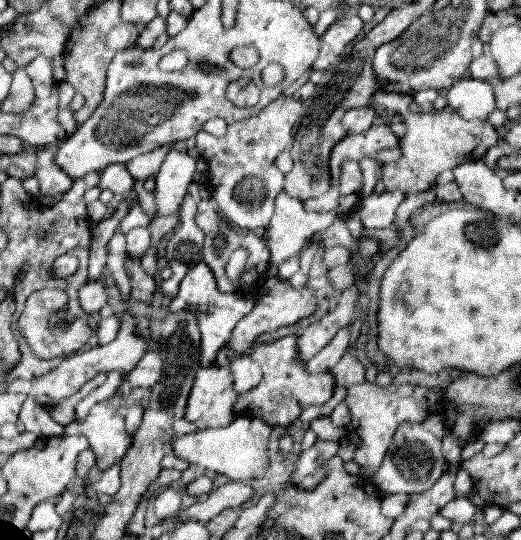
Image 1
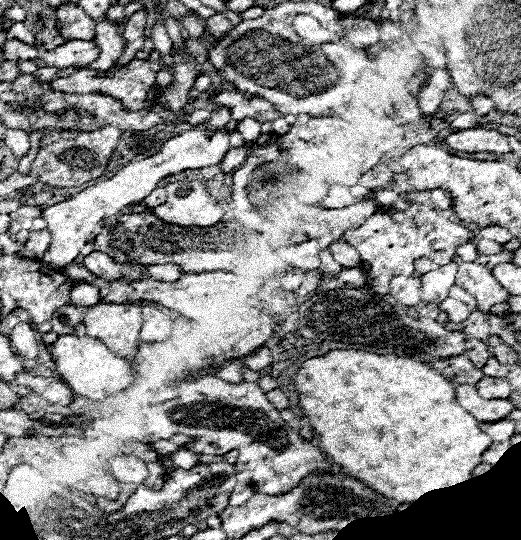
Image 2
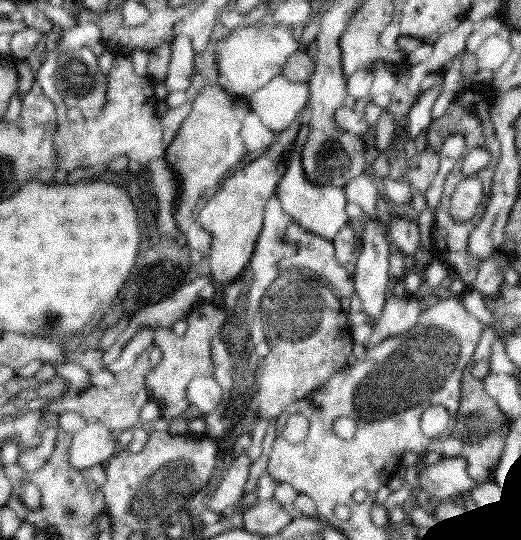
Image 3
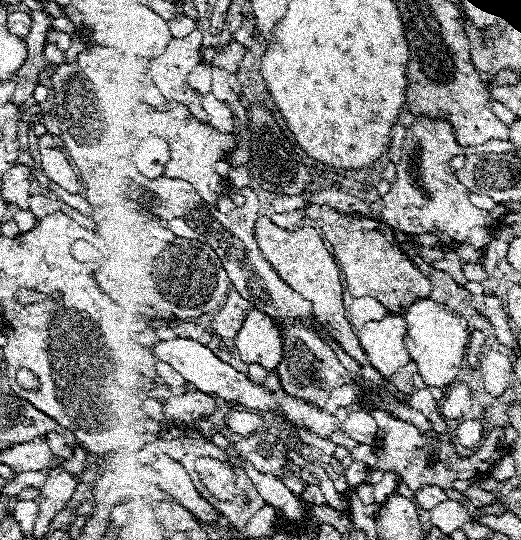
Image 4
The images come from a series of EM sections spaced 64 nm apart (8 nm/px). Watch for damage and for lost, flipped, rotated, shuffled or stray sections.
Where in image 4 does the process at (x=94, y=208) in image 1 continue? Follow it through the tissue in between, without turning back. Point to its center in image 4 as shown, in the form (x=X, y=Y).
(x=151, y=407)

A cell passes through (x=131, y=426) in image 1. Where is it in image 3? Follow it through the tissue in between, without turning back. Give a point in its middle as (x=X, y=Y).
(x=360, y=85)

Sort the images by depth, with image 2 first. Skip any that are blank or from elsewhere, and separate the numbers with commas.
2, 4, 3, 1

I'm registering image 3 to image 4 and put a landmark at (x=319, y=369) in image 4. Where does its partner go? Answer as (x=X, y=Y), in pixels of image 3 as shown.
(x=324, y=151)

